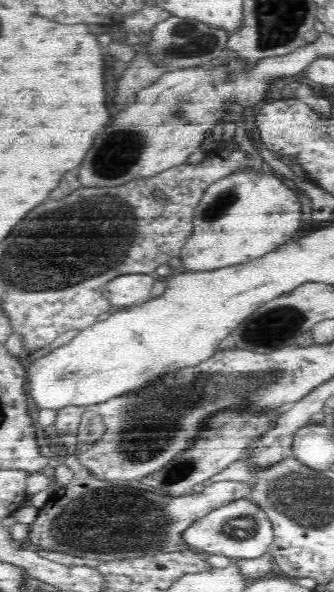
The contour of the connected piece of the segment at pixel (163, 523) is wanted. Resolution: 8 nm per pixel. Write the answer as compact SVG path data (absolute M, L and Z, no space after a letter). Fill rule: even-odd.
M70 452L60 458L62 464L73 470L72 482L54 491L39 509L24 547L105 562L132 558L136 554L184 552L188 551L182 543L182 532L186 528L210 511L247 498L249 494L247 484L216 482L208 483L202 492L192 492L182 498L154 498L152 492L142 492L130 486L94 478L78 454Z

